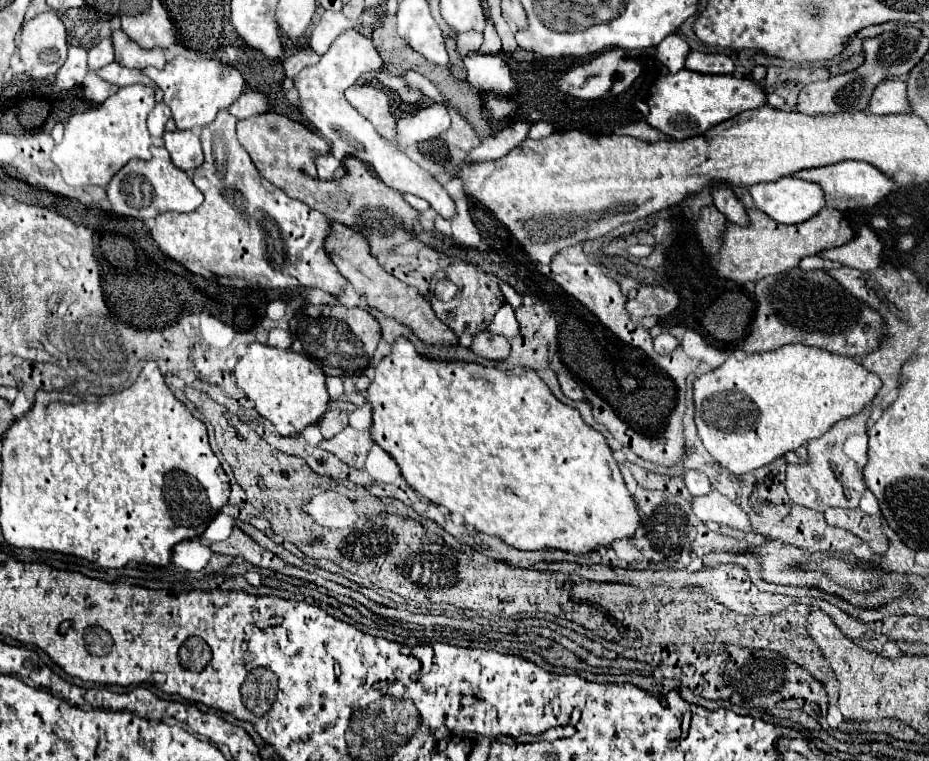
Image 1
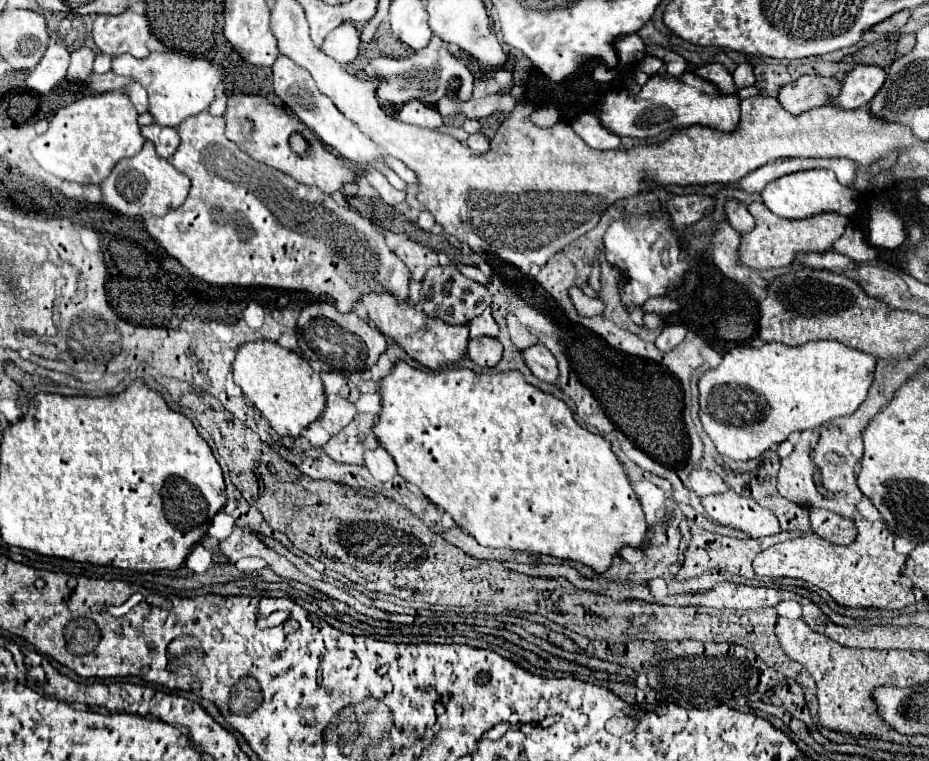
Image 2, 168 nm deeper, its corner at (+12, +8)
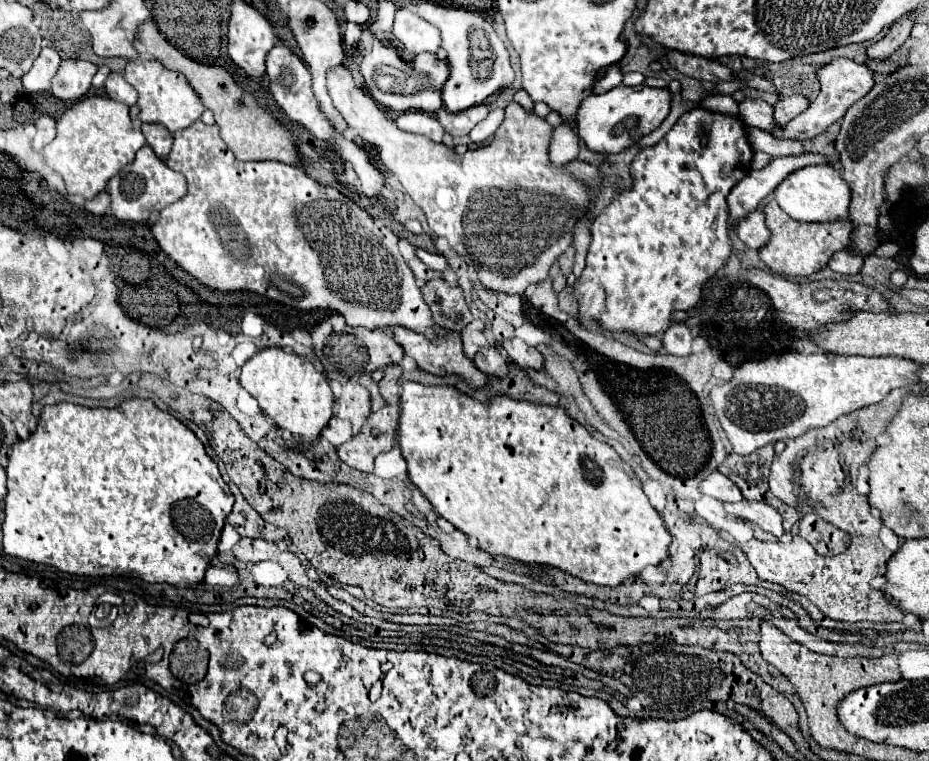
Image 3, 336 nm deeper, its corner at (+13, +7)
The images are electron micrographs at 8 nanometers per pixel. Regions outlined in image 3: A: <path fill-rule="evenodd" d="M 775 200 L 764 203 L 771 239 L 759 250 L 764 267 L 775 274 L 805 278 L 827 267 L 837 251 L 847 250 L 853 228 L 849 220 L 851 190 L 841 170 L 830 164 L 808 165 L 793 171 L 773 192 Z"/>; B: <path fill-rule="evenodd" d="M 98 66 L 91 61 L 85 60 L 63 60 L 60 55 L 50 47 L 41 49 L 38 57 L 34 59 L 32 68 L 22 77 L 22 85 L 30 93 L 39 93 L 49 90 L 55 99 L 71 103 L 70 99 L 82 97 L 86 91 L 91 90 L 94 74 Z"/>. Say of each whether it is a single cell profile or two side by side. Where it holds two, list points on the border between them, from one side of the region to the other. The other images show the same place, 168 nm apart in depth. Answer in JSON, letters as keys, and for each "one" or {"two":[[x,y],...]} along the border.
{"A":{"two":[[776,200],[777,204],[796,220],[848,219]]},"B":{"two":[[63,60],[58,64],[51,77],[49,89]]}}

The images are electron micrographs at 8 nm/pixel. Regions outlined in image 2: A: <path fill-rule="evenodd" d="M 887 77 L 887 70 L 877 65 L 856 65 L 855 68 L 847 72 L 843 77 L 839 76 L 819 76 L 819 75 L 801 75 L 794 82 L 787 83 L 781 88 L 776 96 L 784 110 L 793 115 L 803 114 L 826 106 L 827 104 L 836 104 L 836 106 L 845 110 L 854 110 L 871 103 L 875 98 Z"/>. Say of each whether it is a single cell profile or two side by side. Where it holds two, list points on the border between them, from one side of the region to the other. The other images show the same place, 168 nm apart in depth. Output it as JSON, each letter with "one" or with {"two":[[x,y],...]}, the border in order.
{"A":{"two":[[843,77],[840,90],[833,99],[834,103]]}}

